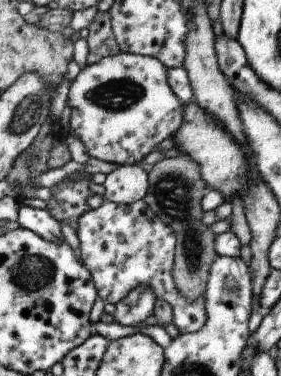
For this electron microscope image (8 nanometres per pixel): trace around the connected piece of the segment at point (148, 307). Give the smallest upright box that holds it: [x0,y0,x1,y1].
[114,286,156,326]

